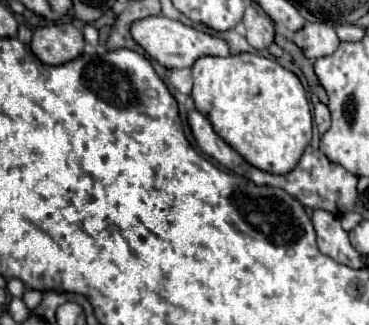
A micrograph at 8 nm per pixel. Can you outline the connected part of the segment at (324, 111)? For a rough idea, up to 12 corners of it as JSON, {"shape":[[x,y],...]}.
{"shape":[[323,103],[315,105],[313,119],[319,135],[329,129],[331,115]]}

